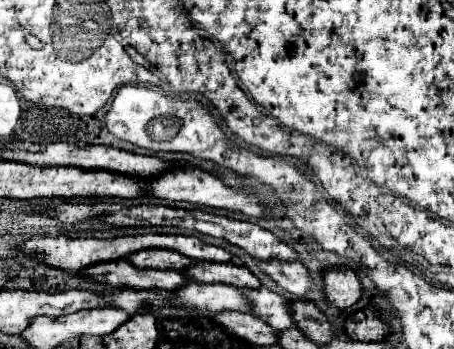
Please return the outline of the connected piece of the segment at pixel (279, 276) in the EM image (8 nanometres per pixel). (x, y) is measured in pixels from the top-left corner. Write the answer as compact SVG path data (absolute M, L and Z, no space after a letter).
M260 261L260 269L268 273L282 289L290 291L298 299L304 299L312 287L312 277L302 263L284 263L284 261Z

